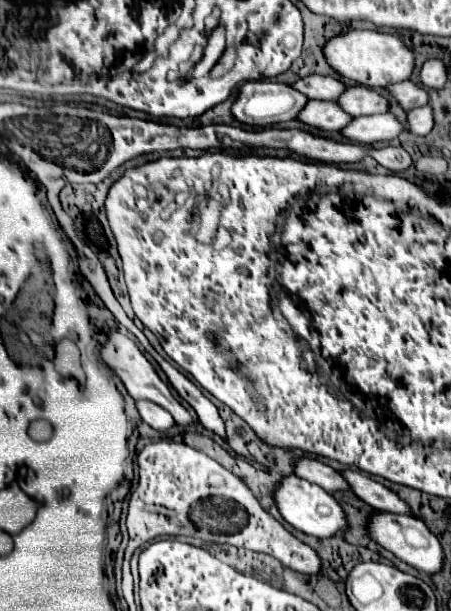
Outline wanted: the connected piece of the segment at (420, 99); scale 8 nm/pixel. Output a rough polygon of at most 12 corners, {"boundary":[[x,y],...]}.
{"boundary":[[413,81],[387,87],[405,111],[429,103],[427,91]]}

